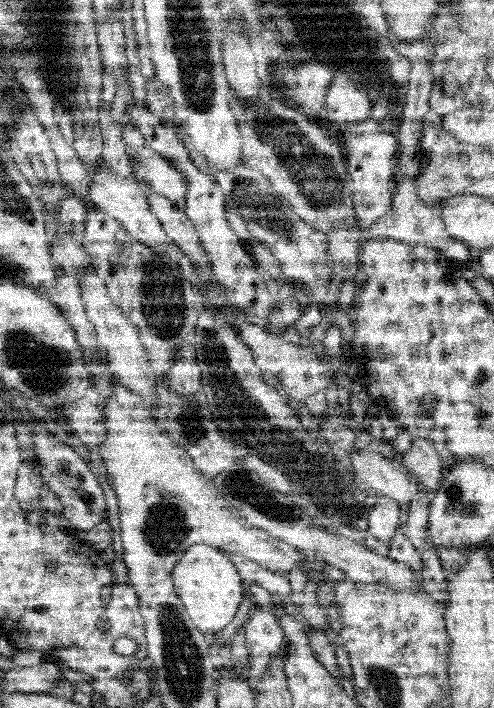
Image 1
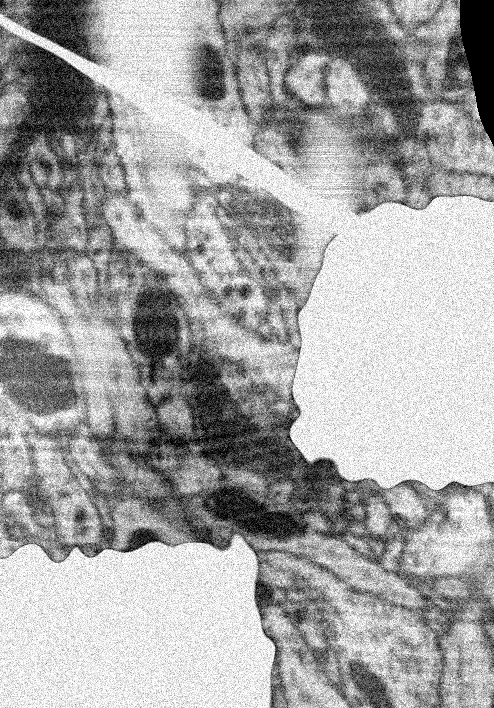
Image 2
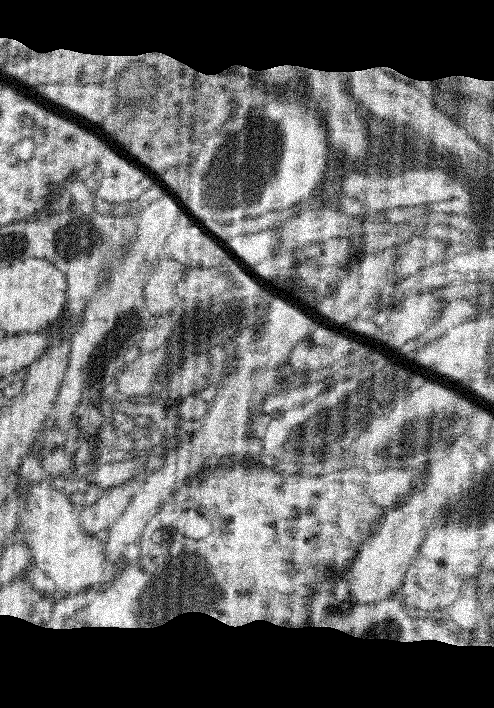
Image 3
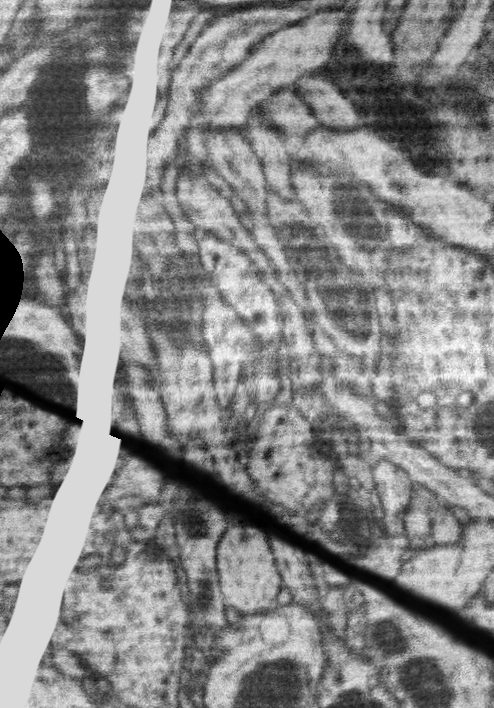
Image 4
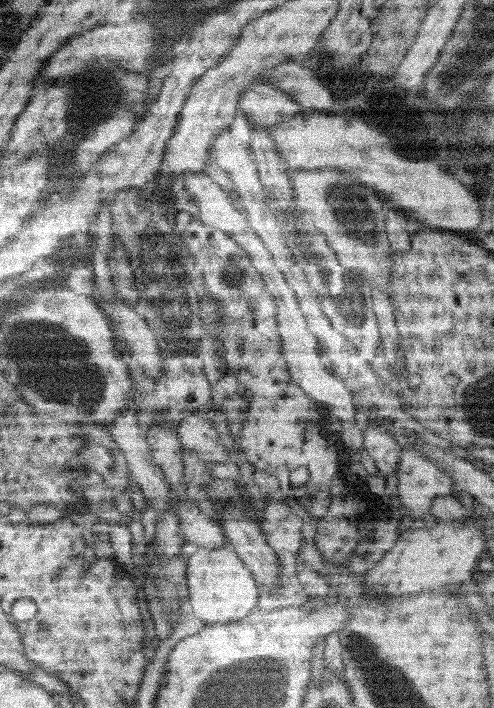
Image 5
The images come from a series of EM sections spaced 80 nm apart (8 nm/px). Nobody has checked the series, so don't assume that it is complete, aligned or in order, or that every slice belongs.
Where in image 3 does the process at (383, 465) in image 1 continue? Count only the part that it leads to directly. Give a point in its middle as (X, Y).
(113, 502)

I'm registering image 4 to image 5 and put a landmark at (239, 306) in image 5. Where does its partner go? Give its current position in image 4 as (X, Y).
(250, 324)

